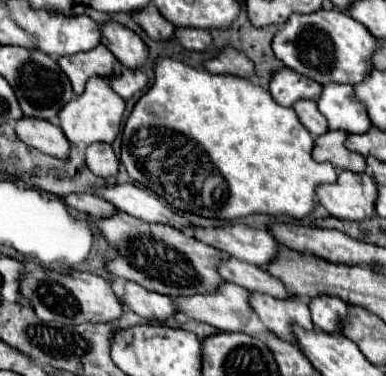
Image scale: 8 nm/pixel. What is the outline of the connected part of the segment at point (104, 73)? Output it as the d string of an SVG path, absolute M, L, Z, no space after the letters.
M94 47L94 51L82 51L78 55L64 55L58 59L58 65L68 75L76 95L84 91L84 85L90 77L114 77L120 73L120 63L106 47Z

